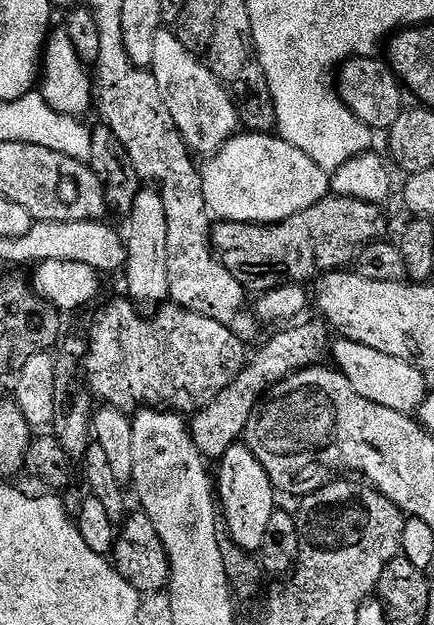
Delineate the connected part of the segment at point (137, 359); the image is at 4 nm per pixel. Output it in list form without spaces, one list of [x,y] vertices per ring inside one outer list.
[[[127,297],[124,298],[118,299],[117,302],[110,303],[109,306],[102,307],[101,310],[97,312],[96,319],[92,322],[92,331],[86,334],[87,357],[84,360],[84,372],[87,377],[88,388],[103,405],[113,406],[125,412],[132,412],[137,409],[136,402],[141,402],[139,405],[144,408],[167,408],[173,412],[179,412],[184,416],[192,416],[195,415],[197,410],[206,408],[206,404],[210,404],[210,400],[214,400],[226,388],[230,388],[231,382],[243,372],[246,361],[246,353],[244,354],[244,350],[246,350],[245,343],[241,342],[240,337],[230,328],[218,324],[218,320],[210,320],[198,312],[184,310],[175,304],[161,305],[159,309],[157,309],[161,310],[158,311],[153,318],[143,318],[143,316],[136,311],[136,309],[138,309],[137,303],[129,300]]]

